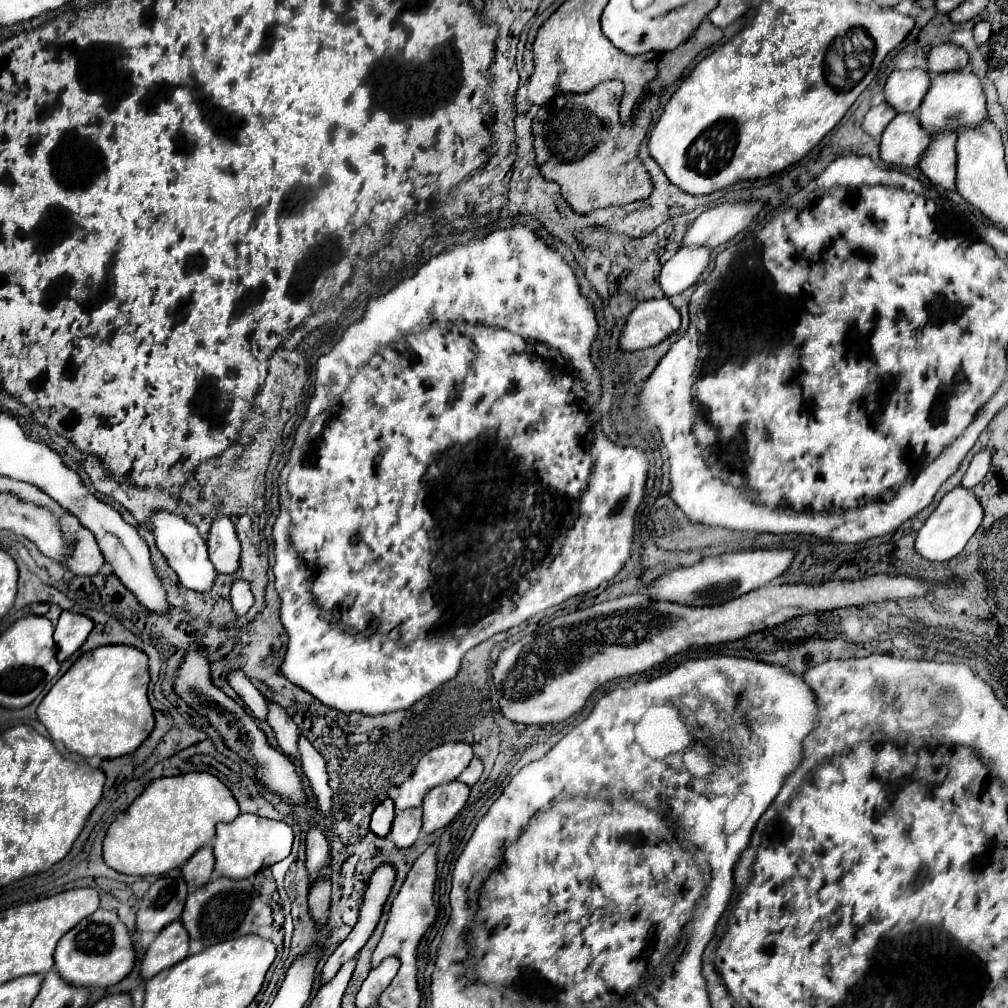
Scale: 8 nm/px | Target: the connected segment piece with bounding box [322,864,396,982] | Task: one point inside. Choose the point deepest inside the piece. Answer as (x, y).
(380, 882)

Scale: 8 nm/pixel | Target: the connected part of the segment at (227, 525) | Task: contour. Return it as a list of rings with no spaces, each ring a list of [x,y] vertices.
[[[220,512],[214,516],[206,546],[208,546],[210,562],[214,564],[216,572],[234,574],[238,570],[238,566],[240,566],[240,562],[238,562],[240,542],[236,538],[234,524],[230,522],[228,516],[224,516]]]

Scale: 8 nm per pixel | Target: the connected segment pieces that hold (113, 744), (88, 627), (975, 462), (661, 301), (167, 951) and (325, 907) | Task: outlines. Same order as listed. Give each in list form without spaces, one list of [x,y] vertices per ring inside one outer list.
[[[100,646],[82,654],[70,670],[58,678],[38,706],[38,718],[50,732],[52,740],[62,742],[70,752],[86,758],[118,758],[134,752],[154,728],[154,712],[148,702],[148,656],[132,646]]]
[[[62,612],[54,630],[54,642],[58,646],[58,660],[64,662],[70,654],[74,654],[88,638],[92,632],[94,622],[92,618],[84,614],[74,614],[74,612]]]
[[[980,450],[970,462],[970,466],[968,466],[968,470],[962,478],[962,486],[964,488],[974,488],[986,476],[986,472],[990,470],[990,462],[992,462],[990,450]]]
[[[654,298],[640,302],[628,316],[620,338],[622,350],[640,350],[660,344],[680,328],[680,312],[668,298]]]
[[[176,920],[160,930],[142,960],[142,976],[148,980],[188,956],[188,932]]]
[[[330,866],[324,870],[326,880],[318,882],[310,888],[308,896],[308,906],[310,906],[310,916],[314,918],[316,924],[322,924],[328,920],[328,910],[330,910]]]

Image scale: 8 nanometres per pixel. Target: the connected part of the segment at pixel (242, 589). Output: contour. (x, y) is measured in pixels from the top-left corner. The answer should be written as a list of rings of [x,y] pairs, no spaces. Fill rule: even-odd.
[[[236,578],[236,580],[232,582],[232,588],[230,588],[230,602],[232,602],[232,608],[234,608],[236,614],[248,612],[248,608],[254,604],[252,592],[250,592],[250,584],[246,584],[246,580]]]

